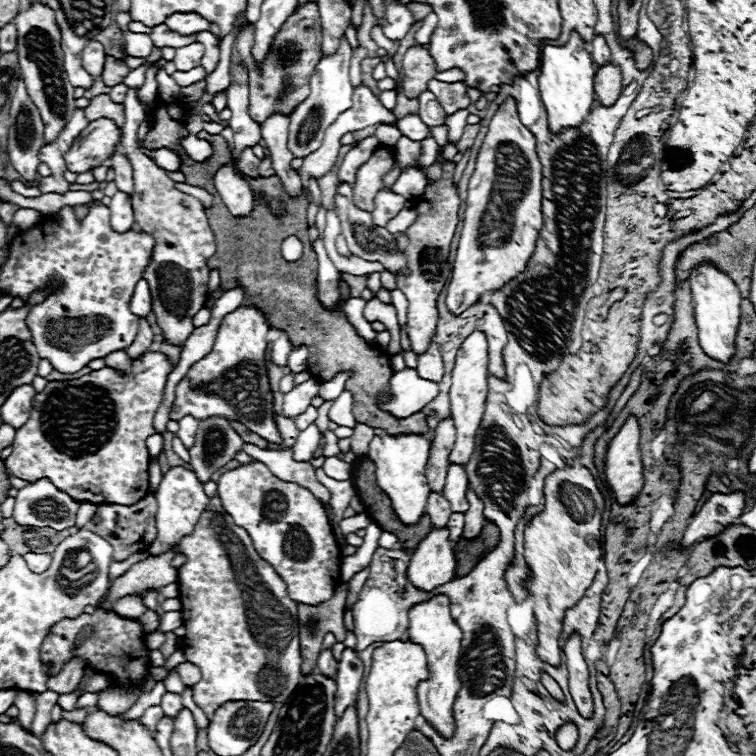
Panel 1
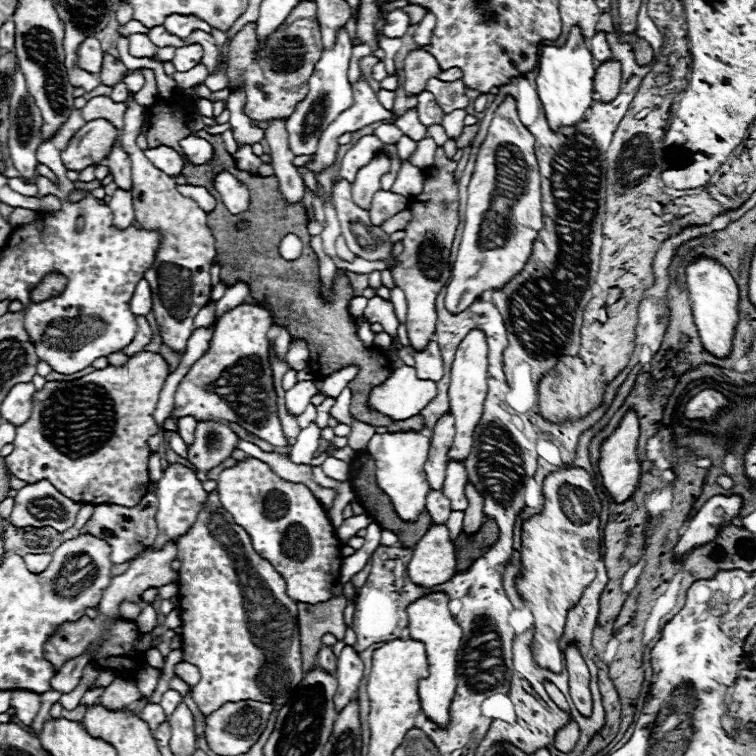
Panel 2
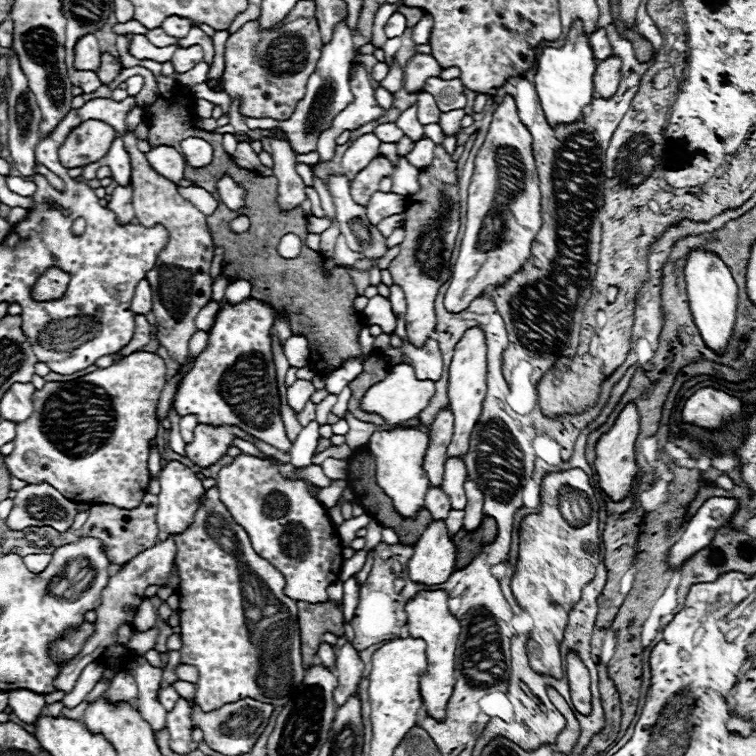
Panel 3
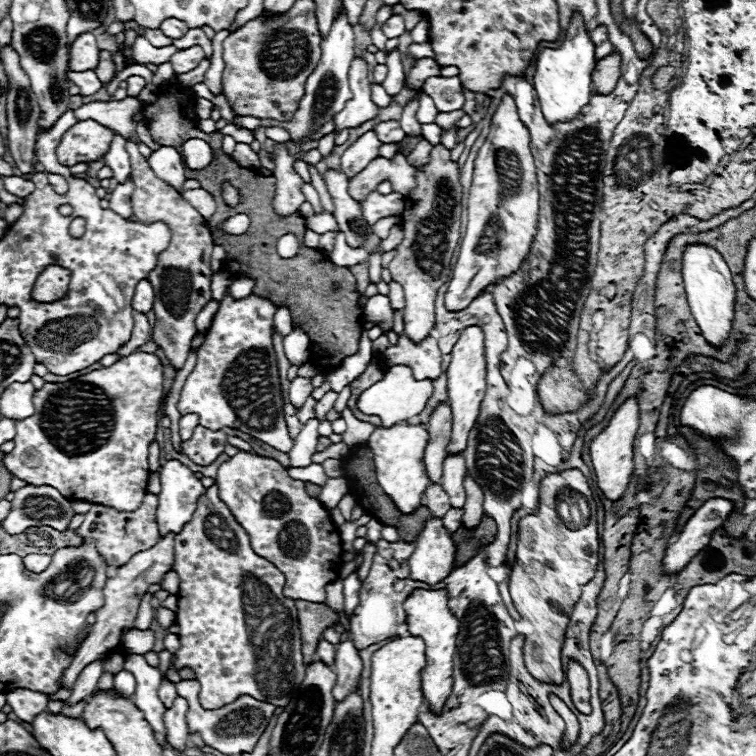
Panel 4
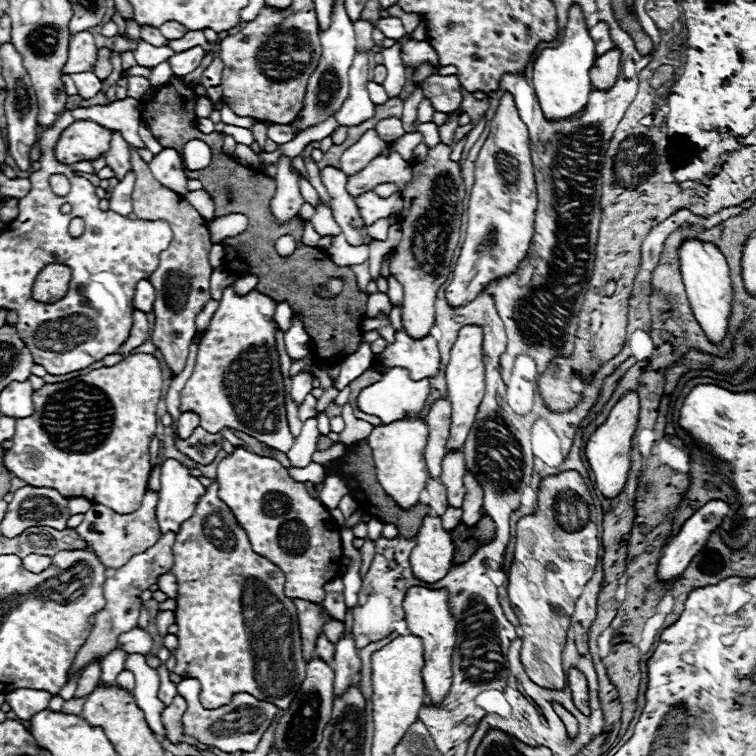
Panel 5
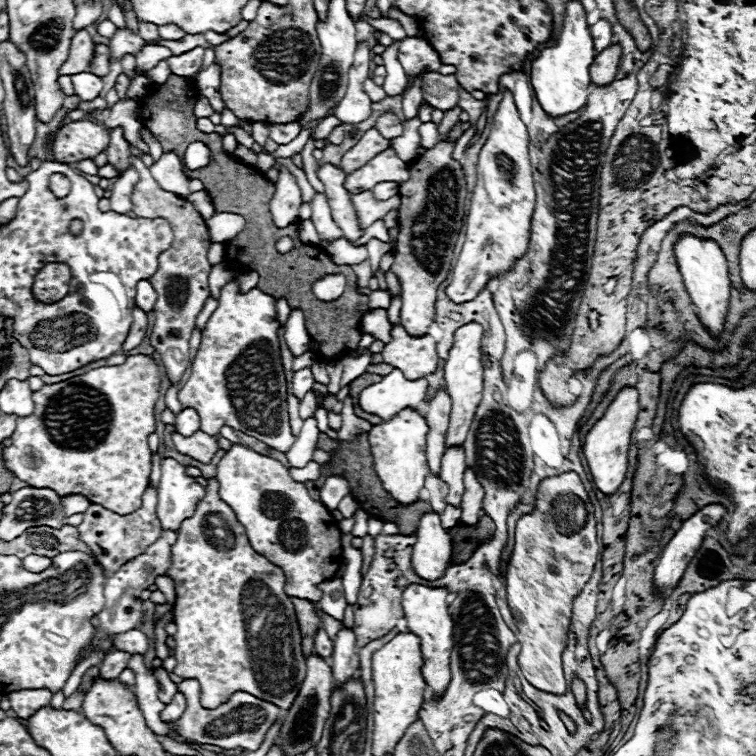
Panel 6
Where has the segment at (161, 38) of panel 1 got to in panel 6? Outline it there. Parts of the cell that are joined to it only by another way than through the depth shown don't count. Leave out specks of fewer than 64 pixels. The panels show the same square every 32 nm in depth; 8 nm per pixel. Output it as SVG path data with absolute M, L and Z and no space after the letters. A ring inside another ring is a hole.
M138 22L138 32L140 32L140 36L142 36L144 40L148 40L148 42L156 42L156 40L160 40L158 30L156 30L156 26L154 26L154 24Z

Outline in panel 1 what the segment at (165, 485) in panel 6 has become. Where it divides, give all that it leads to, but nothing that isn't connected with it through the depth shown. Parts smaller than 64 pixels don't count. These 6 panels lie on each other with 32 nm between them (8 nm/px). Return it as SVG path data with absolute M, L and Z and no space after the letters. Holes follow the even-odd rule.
M174 466L164 474L164 478L158 486L158 492L156 492L156 500L158 500L158 512L156 512L158 536L148 548L152 554L166 552L170 546L176 546L182 536L192 534L194 524L198 522L200 514L208 506L208 496L202 490L202 482L196 478L196 474L192 470L182 468L182 466Z

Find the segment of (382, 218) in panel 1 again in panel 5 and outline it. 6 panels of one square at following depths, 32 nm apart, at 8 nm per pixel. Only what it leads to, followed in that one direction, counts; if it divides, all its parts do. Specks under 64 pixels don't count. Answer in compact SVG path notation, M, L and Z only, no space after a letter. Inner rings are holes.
M366 192L354 198L356 206L360 208L360 218L364 220L364 226L374 224L380 218L386 218L390 214L398 214L402 208L402 196L396 192L390 198L378 198L374 192Z

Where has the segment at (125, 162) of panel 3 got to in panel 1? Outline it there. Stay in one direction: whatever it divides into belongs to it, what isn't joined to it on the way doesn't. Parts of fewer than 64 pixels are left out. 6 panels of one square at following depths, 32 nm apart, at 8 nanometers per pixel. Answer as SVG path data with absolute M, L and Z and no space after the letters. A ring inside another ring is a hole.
M114 152L114 154L104 162L104 166L112 166L112 168L114 168L114 174L116 174L114 184L118 186L118 190L122 190L122 192L126 192L126 194L132 196L132 192L134 192L134 180L132 180L130 160L128 160L124 154Z

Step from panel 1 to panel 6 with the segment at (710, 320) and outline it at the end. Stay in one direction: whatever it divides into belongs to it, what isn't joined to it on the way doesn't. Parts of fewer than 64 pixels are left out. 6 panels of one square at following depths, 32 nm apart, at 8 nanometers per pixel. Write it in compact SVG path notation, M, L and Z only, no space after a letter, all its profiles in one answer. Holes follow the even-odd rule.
M680 234L678 242L674 244L674 254L676 262L680 268L680 274L684 278L684 284L688 288L688 294L698 308L698 316L702 324L714 334L720 336L724 328L724 316L728 308L728 298L730 298L730 278L728 278L728 264L722 248L708 238L698 238L694 234Z

